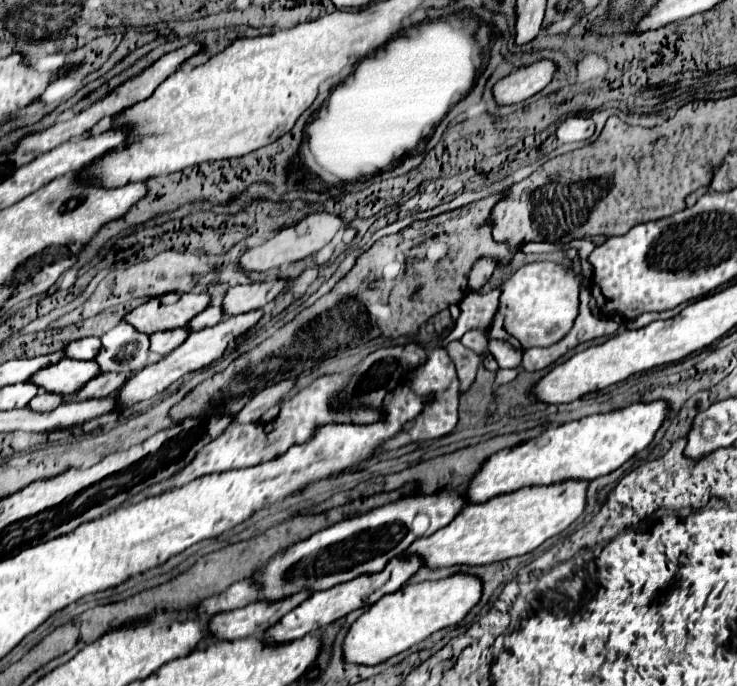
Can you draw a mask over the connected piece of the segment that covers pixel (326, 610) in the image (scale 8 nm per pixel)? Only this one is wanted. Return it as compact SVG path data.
M399 554L393 560L389 560L387 566L381 572L363 574L363 576L357 576L357 578L345 582L345 584L337 584L337 586L333 586L329 590L319 590L309 600L305 600L303 604L299 604L295 610L291 610L289 614L285 614L281 618L281 622L277 622L275 626L271 626L265 632L265 640L279 644L279 642L289 642L289 640L303 638L305 634L315 632L315 630L319 630L319 628L323 628L323 626L327 626L327 624L331 624L331 622L347 616L349 612L353 612L353 610L357 610L361 606L371 606L381 596L399 590L419 568L421 568L421 558L405 558L403 554Z

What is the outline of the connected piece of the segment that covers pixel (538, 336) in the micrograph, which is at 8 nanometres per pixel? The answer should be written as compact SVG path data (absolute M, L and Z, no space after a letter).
M555 262L525 264L501 286L499 310L493 318L489 334L483 336L479 330L469 330L461 338L461 342L477 354L487 354L487 336L503 338L519 350L529 350L533 346L551 346L571 330L573 320L577 318L579 288L581 288L581 274L577 274L571 266Z

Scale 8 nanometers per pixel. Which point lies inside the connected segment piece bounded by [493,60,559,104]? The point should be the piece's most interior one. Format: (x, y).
(524, 82)

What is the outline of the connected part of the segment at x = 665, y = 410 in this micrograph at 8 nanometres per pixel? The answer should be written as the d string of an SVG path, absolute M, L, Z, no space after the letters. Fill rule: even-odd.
M665 400L633 402L607 414L593 414L581 420L553 426L537 438L493 454L477 472L477 476L473 476L473 480L469 482L467 498L471 504L479 504L487 502L497 494L513 492L523 486L545 486L553 482L563 482L567 478L593 480L605 476L617 470L637 452L645 450L653 442L663 422L669 418L669 412L671 404Z

